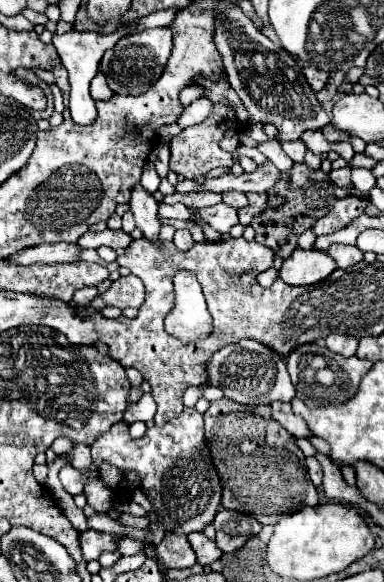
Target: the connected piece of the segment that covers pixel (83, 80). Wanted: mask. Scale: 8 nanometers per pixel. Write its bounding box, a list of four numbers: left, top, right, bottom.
[53,21,135,125]

